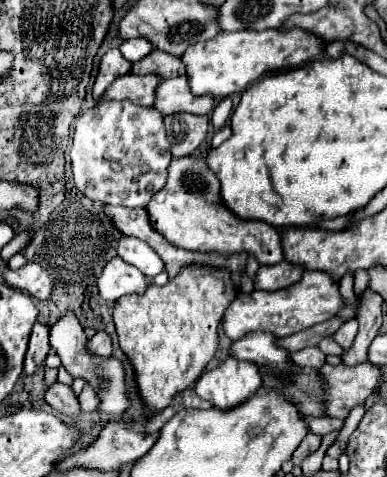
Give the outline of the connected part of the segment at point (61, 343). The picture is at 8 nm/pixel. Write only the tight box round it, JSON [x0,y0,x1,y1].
[50,311,128,415]

